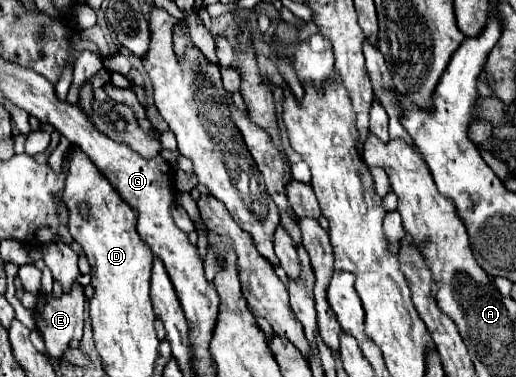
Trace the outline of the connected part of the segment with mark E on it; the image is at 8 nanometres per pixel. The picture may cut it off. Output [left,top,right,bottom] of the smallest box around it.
[34,284,84,360]

